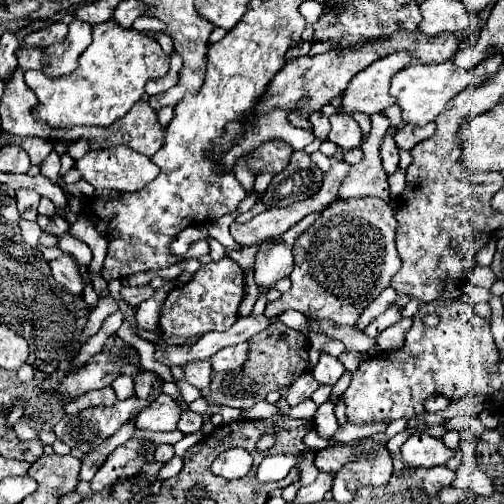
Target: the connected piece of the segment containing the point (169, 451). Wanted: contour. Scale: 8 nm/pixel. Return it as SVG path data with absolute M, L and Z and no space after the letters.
M162 444L157 446L154 459L157 462L166 464L174 457L174 455L175 452L172 445Z

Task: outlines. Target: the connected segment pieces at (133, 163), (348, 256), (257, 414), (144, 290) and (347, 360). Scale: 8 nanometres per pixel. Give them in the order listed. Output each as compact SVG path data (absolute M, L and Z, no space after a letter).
M111 146L105 150L87 152L81 160L77 160L77 170L83 172L83 178L95 190L119 190L119 192L137 192L159 174L159 168L151 162L151 158L141 156L125 146Z
M349 198L349 200L335 200L329 204L319 218L295 240L293 254L295 254L295 268L289 276L291 290L281 294L279 300L269 302L265 308L267 318L275 318L287 308L295 308L299 312L311 312L315 318L329 318L337 326L355 326L363 308L389 286L391 276L397 272L401 260L395 250L395 232L397 220L389 202L379 198Z
M262 400L257 402L253 408L244 411L243 415L248 419L268 419L279 411L277 406Z
M123 286L121 288L121 300L125 300L127 304L131 306L139 306L143 300L147 300L155 290L149 288L149 286L141 286L141 288L129 288L129 286Z
M343 350L343 354L339 356L339 362L345 366L347 372L353 374L353 372L359 368L359 364L363 362L363 358L361 358L361 354L355 352L355 350Z

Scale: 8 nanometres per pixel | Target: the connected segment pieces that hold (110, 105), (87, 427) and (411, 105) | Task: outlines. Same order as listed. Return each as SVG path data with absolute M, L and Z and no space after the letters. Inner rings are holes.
M111 18L93 28L93 42L79 56L79 68L75 72L47 78L41 70L33 70L25 72L25 82L39 98L39 106L33 110L37 120L49 126L111 126L141 100L149 80L163 78L167 72L169 56L161 50L155 36L135 28L121 28Z
M155 382L153 388L151 388L151 394L149 394L145 400L139 400L137 394L133 394L131 398L127 398L127 400L123 400L123 402L115 402L113 406L99 404L99 406L85 408L85 410L81 410L81 412L73 414L73 416L65 414L65 416L61 418L61 422L55 426L53 432L55 432L55 436L57 436L59 440L63 440L67 446L79 448L81 452L89 452L89 450L93 450L97 444L101 444L105 438L109 438L111 434L115 434L123 424L127 424L129 420L133 420L133 416L137 416L137 412L139 412L141 408L149 406L159 394L161 394L161 382ZM97 430L99 430L99 434L97 434Z
M451 60L441 62L441 64L429 64L429 66L427 64L413 64L413 66L399 70L393 76L391 86L389 86L389 94L401 106L401 118L405 124L425 126L425 124L435 120L435 116L441 112L441 108L445 108L445 104L453 96L457 96L465 88L481 84L481 82L485 82L485 76L477 78L473 72L455 66Z

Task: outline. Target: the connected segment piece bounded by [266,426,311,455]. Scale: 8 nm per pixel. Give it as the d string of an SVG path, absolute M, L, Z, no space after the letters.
M311 426L295 428L295 430L289 430L289 432L275 432L275 434L277 434L277 444L272 446L266 455L282 453L301 454L301 452L309 450L309 448L303 444L303 440L301 440L309 430L311 430Z

